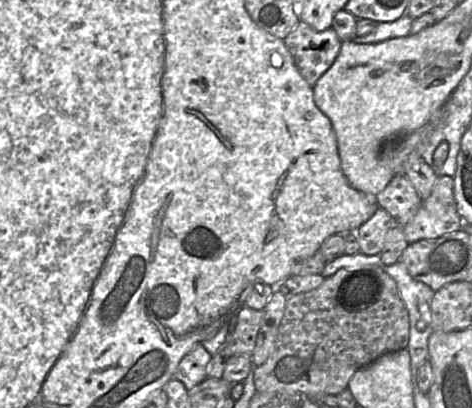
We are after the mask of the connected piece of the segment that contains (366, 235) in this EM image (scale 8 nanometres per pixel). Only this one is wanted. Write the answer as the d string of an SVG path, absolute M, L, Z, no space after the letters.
M383 209L377 211L357 230L359 252L365 255L380 254L385 244L387 232L396 225L393 218Z

